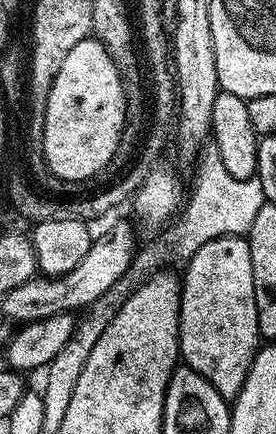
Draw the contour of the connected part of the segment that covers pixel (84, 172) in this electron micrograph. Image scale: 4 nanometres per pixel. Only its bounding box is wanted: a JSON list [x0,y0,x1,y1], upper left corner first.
[44,38,127,184]

